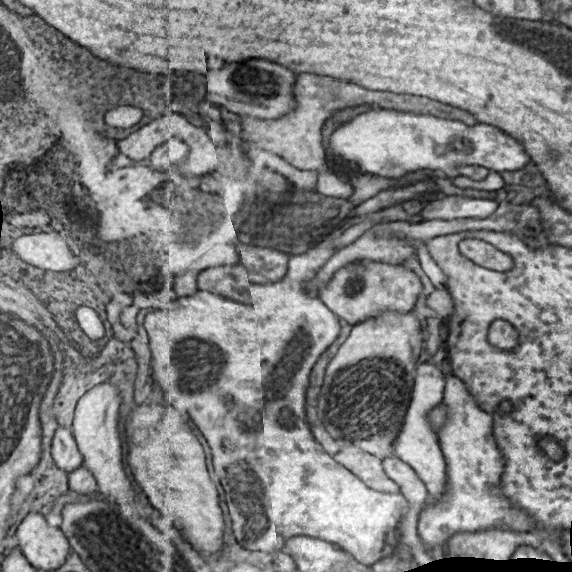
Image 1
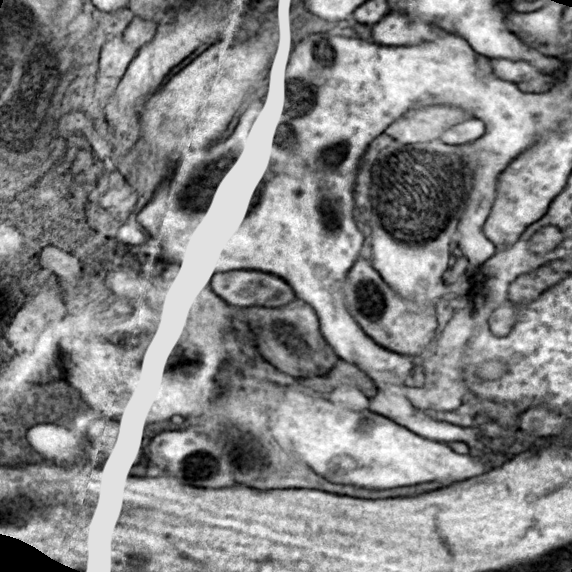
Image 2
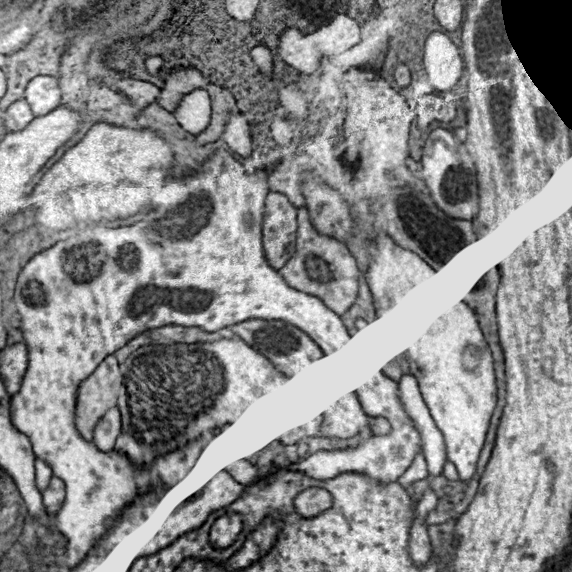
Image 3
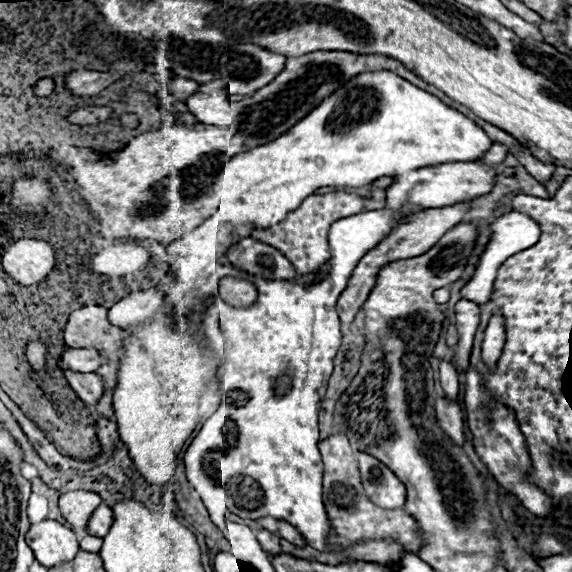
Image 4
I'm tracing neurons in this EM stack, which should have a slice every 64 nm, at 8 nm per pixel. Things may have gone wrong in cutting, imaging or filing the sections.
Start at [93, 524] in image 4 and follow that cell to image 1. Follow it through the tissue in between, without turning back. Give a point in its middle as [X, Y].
[81, 482]

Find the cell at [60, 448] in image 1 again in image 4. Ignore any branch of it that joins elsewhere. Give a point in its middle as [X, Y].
[78, 508]

